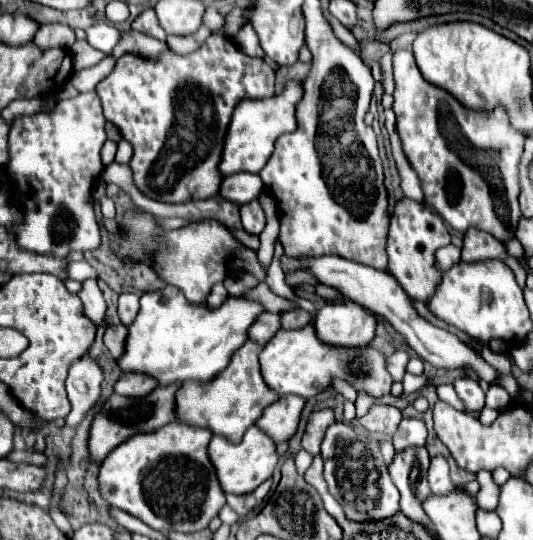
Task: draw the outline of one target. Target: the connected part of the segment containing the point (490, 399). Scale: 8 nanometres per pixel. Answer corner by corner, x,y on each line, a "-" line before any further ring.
490,385
485,397
485,406
497,410
504,410
510,404
510,395
506,389
498,385

